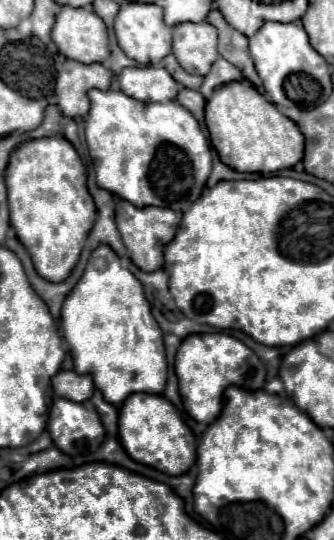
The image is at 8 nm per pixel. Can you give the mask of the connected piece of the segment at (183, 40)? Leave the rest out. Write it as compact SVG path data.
M208 22L174 26L174 56L190 74L204 76L218 58L218 32Z

